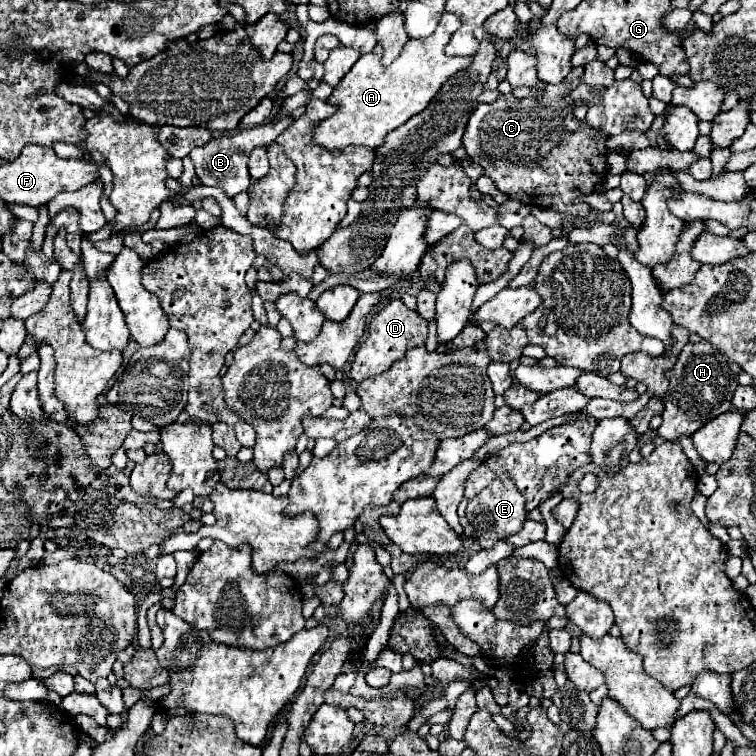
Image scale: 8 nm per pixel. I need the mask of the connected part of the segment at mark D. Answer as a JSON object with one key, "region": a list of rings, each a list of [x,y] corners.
{"region":[[[401,300],[389,302],[369,324],[369,336],[359,346],[351,364],[351,378],[359,384],[367,376],[387,372],[395,360],[403,358],[407,348],[421,346],[425,344],[425,340],[427,340],[427,320],[421,318],[417,312],[409,310]]]}

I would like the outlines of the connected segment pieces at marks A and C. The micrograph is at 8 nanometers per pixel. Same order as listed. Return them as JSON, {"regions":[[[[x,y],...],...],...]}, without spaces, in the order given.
{"regions":[[[[443,12],[437,30],[423,40],[409,40],[391,66],[381,66],[381,46],[375,46],[373,52],[363,54],[357,60],[357,66],[353,66],[353,70],[341,80],[341,86],[337,86],[333,96],[327,100],[337,104],[337,114],[317,124],[313,132],[315,142],[327,150],[343,150],[351,144],[363,144],[369,148],[381,146],[391,130],[425,110],[425,106],[429,106],[453,74],[467,70],[469,64],[473,64],[473,56],[461,58],[445,54],[445,46],[459,26],[461,20],[455,14]]],[[[593,60],[573,68],[567,82],[557,86],[547,84],[541,98],[515,98],[507,94],[499,96],[493,104],[481,104],[471,114],[463,134],[463,146],[469,158],[483,168],[485,176],[489,176],[501,192],[511,194],[509,198],[521,200],[523,204],[553,208],[563,214],[561,236],[579,228],[577,220],[589,222],[591,206],[585,202],[585,196],[603,184],[609,172],[607,134],[593,130],[585,120],[577,120],[571,114],[569,102],[563,100],[563,96],[581,82],[611,86],[615,76],[607,64]]]]}

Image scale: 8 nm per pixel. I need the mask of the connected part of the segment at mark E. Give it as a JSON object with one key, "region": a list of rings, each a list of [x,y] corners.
{"region":[[[502,474],[483,488],[467,506],[467,520],[475,528],[475,536],[481,544],[481,548],[491,548],[497,540],[503,540],[511,534],[517,534],[527,518],[525,510],[525,498],[523,494],[513,486],[513,481],[508,474]]]}

